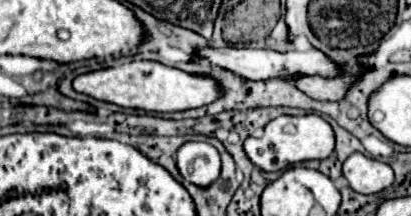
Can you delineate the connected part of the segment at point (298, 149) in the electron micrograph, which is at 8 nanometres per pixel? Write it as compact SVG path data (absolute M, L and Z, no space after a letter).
M307 114L307 116L277 116L275 120L271 120L265 130L263 136L255 138L249 136L245 140L245 152L249 156L249 160L259 166L265 172L277 172L277 170L285 170L287 166L293 166L297 162L305 162L305 160L321 160L327 158L335 148L335 134L333 128L317 114Z

